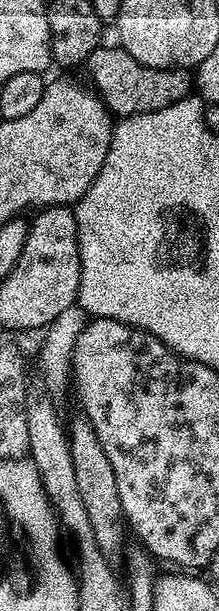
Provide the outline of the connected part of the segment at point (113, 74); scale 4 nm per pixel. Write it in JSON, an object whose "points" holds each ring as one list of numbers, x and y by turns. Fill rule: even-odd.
{"points":[[122,46,99,48,87,58,85,72,92,79,94,90,106,105,108,111,115,117,153,113,173,105,177,101,188,98,193,91,193,79,186,70,172,69,166,71,160,67,141,65]]}

